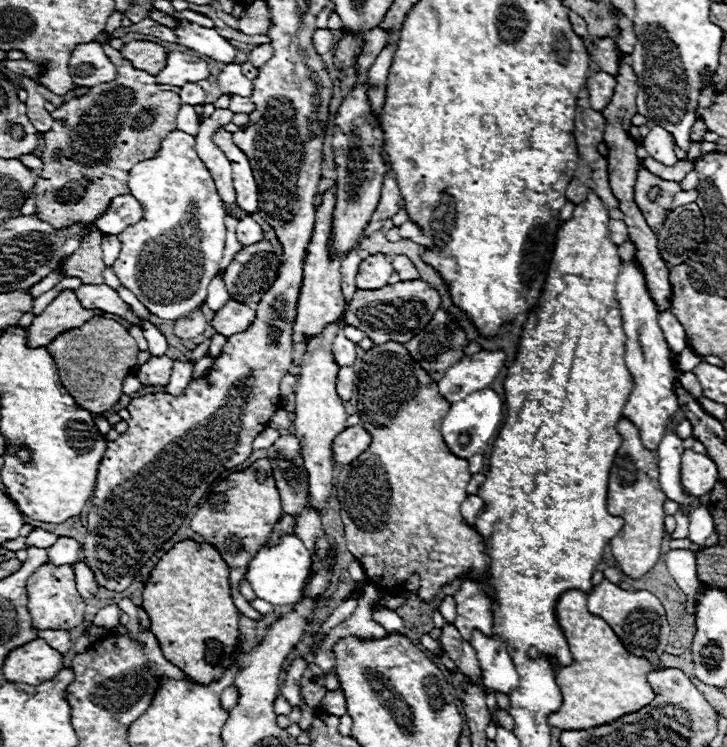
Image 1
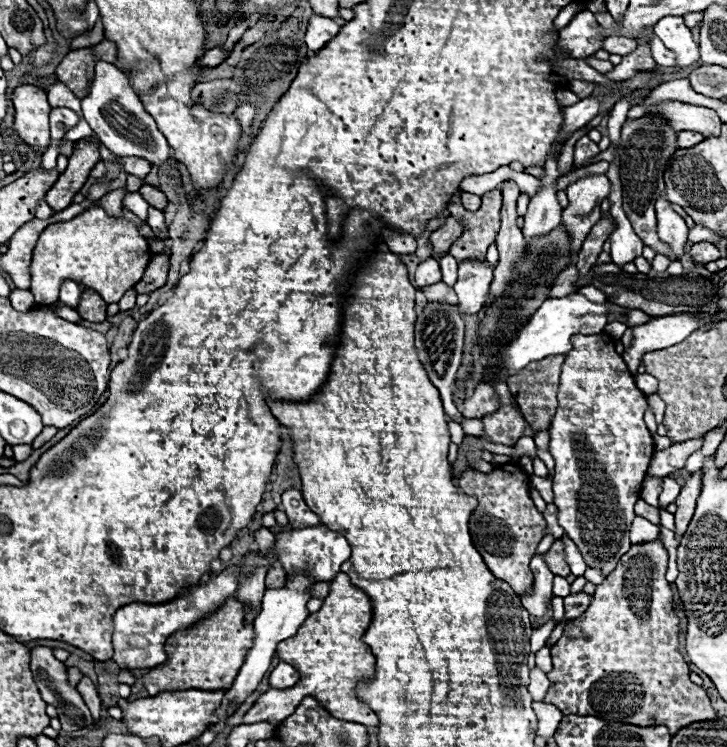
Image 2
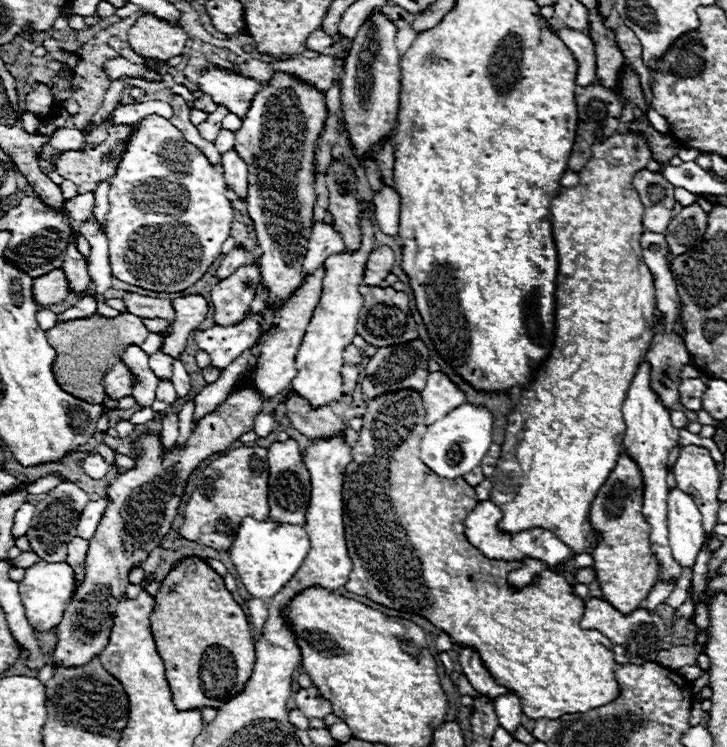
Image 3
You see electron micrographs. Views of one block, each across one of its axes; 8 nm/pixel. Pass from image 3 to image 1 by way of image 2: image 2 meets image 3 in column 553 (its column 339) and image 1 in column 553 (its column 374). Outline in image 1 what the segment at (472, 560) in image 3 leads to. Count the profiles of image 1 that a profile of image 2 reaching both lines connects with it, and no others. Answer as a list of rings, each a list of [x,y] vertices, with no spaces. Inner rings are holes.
[[[568,590],[560,596],[560,602],[556,604],[558,624],[564,630],[564,636],[568,638],[570,652],[574,658],[570,668],[556,670],[556,682],[560,684],[560,690],[562,690],[562,708],[556,714],[548,716],[548,724],[556,726],[560,730],[586,730],[586,728],[602,726],[602,724],[614,722],[616,718],[622,718],[624,714],[630,714],[630,712],[636,712],[636,710],[648,706],[648,702],[654,700],[654,690],[648,684],[648,674],[662,668],[660,662],[648,662],[646,658],[628,654],[628,650],[622,646],[622,642],[614,634],[614,630],[602,618],[588,612],[586,600],[588,600],[586,592]]]

